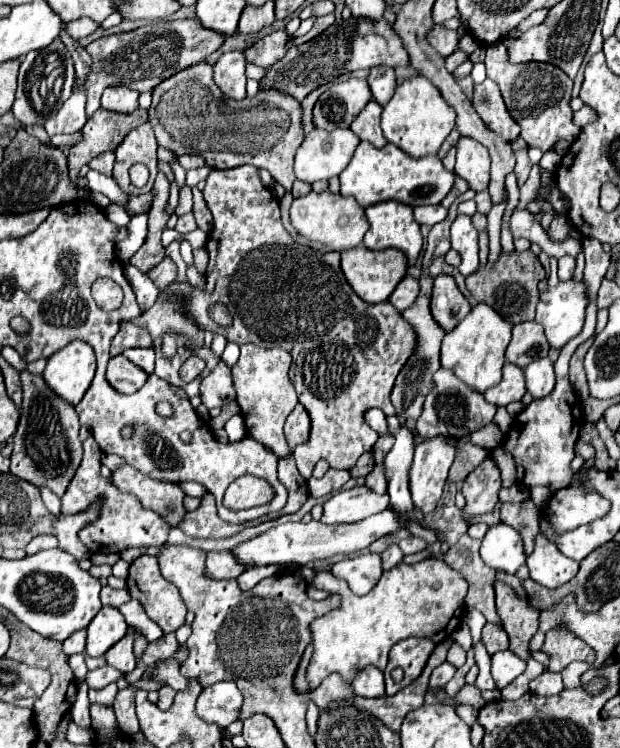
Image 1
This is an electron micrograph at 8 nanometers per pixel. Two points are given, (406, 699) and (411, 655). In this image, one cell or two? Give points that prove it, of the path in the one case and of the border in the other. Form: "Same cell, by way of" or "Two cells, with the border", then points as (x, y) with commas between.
Two cells, with the border (386, 695), (394, 696), (403, 688), (409, 686), (409, 684), (412, 684), (421, 675), (427, 660), (431, 657), (436, 646)

